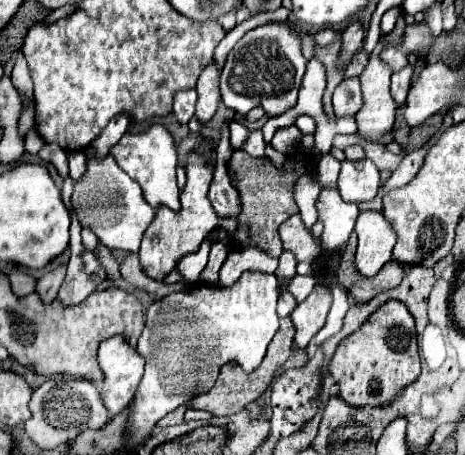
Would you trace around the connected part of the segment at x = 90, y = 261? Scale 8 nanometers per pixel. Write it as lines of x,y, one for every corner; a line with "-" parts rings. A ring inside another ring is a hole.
72,178
64,180
62,186
62,200
72,212
72,226
70,226
70,262
66,270
64,284
60,286
58,300
62,306
76,306
82,304
96,288
108,280
108,272
102,266
102,262
96,258
94,250
86,250
80,240
80,222
74,214
72,206
72,192
74,192
74,182

